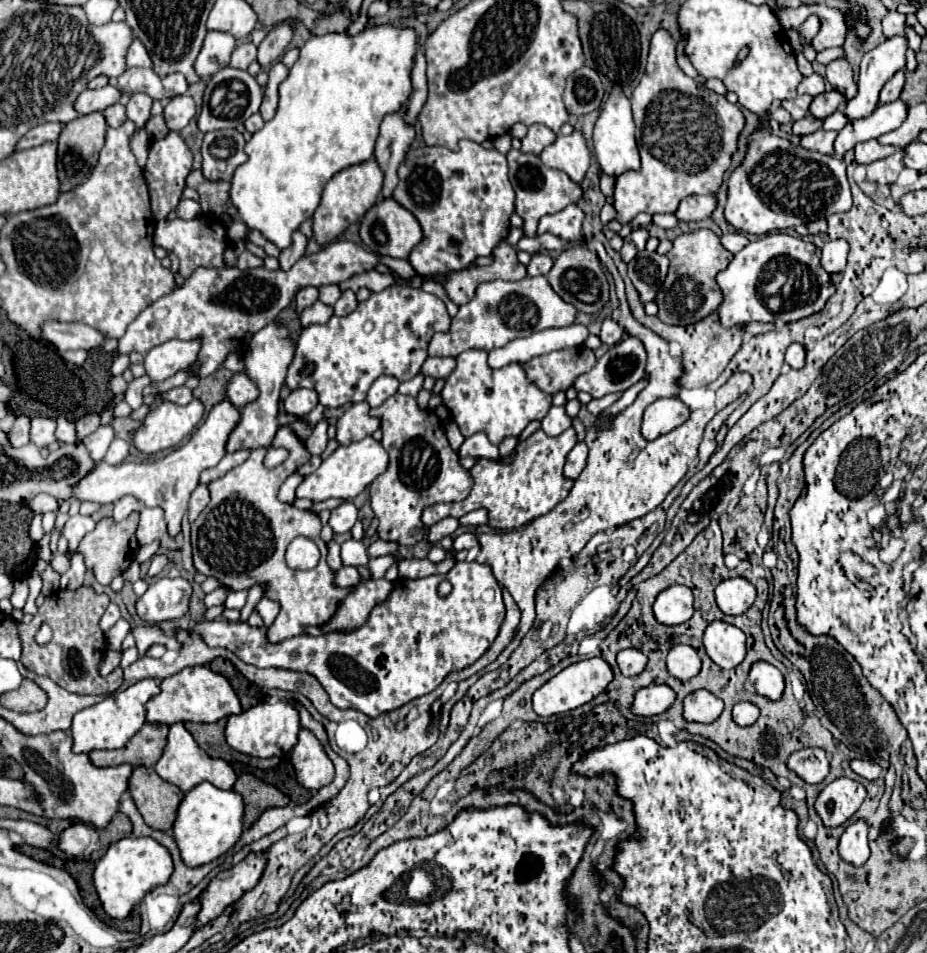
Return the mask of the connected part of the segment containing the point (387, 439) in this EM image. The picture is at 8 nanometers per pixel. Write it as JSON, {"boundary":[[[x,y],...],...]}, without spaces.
{"boundary":[[[394,393],[370,413],[382,419],[382,447],[390,455],[388,469],[370,485],[372,509],[380,521],[378,537],[414,545],[424,539],[422,509],[440,501],[462,501],[472,489],[472,475],[458,463],[458,455],[444,435],[444,421],[436,411],[420,409],[416,397]]]}

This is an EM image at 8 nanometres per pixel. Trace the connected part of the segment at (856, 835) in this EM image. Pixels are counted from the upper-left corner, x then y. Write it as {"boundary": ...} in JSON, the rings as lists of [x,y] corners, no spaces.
{"boundary":[[[858,819],[846,827],[846,831],[840,837],[840,857],[846,863],[862,865],[870,857],[870,845],[868,845],[868,823],[864,819]]]}

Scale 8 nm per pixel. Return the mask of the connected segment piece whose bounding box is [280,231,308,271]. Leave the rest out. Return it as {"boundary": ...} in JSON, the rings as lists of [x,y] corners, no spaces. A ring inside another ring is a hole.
{"boundary":[[[296,231],[296,233],[292,235],[292,245],[280,253],[280,267],[282,267],[284,271],[288,271],[288,269],[304,255],[306,245],[308,245],[308,239],[306,239],[300,231]]]}

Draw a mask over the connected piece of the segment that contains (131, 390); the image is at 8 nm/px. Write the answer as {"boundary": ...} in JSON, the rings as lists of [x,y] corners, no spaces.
{"boundary":[[[140,377],[140,379],[134,379],[130,385],[128,385],[128,391],[126,391],[126,403],[132,407],[132,409],[138,409],[142,405],[142,389],[150,383],[148,377]]]}

